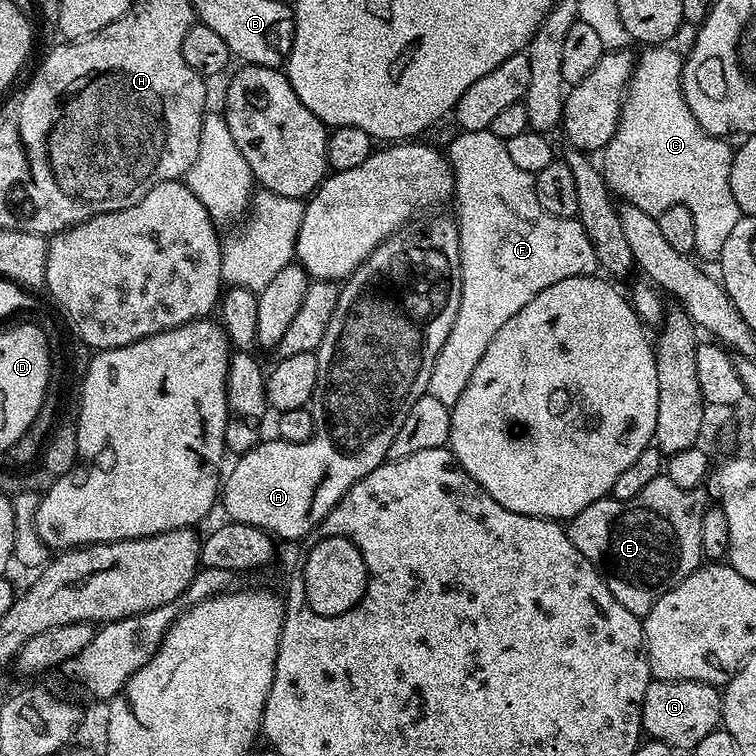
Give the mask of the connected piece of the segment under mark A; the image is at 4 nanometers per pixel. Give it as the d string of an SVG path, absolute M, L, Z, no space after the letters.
M455 223L428 224L424 228L424 232L408 231L401 230L388 237L352 271L347 280L343 281L338 306L334 310L334 318L330 318L330 326L326 326L326 334L315 351L318 362L318 378L310 405L310 411L314 418L314 434L301 444L291 444L279 438L265 439L263 442L255 444L248 452L243 453L237 459L240 461L229 472L227 469L222 480L222 508L224 504L225 510L228 511L227 519L229 521L246 526L258 526L280 542L283 540L303 541L304 537L310 536L312 531L324 521L326 514L330 514L330 510L344 497L346 490L350 490L350 486L354 486L354 482L366 478L366 474L370 474L370 470L374 470L388 460L390 442L394 442L394 434L398 434L398 430L402 430L402 422L406 422L406 414L410 414L410 406L414 406L414 402L418 402L418 398L422 398L427 393L430 370L434 370L434 358L438 358L438 350L442 350L442 342L446 342L446 338L450 335L450 326L454 326L454 317L458 315L458 302L462 294L459 227Z

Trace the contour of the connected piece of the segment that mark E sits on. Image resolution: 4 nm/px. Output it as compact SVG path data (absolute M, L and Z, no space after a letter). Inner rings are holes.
M667 474L654 478L634 498L605 498L586 506L567 521L570 542L595 567L610 594L641 618L674 586L702 564L703 491L674 486Z

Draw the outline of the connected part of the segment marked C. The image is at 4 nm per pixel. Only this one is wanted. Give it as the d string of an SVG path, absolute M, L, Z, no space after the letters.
M648 46L641 52L644 53L635 61L632 79L624 93L618 130L602 149L604 180L617 197L621 196L621 201L638 206L638 210L646 210L646 214L651 216L657 217L672 206L684 206L690 210L698 236L708 236L709 254L712 258L719 257L722 246L726 246L726 238L730 238L730 230L734 230L742 215L730 190L733 145L728 145L727 139L711 136L709 132L702 130L702 126L698 126L698 118L694 118L690 106L686 106L680 85L684 60L676 49L671 46Z

